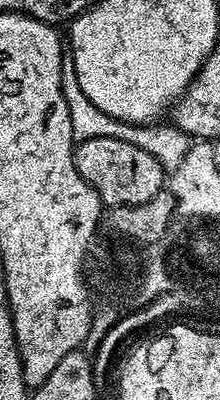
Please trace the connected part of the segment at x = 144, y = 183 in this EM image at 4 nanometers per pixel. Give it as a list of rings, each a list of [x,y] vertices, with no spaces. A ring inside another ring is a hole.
[[[85,139],[75,147],[75,166],[80,175],[97,191],[104,206],[136,205],[153,199],[153,195],[164,192],[165,170],[163,165],[149,151],[133,147],[121,139]]]

